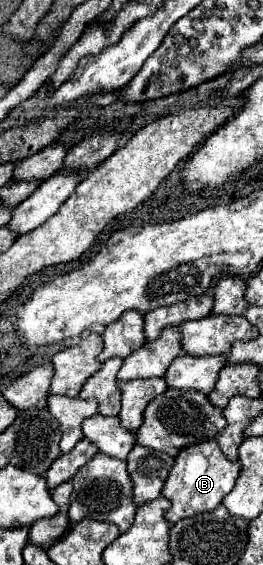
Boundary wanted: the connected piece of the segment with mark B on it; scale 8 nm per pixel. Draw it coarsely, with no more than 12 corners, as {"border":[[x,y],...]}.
{"border":[[216,440],[184,448],[162,488],[168,522],[220,506],[240,476]]}

